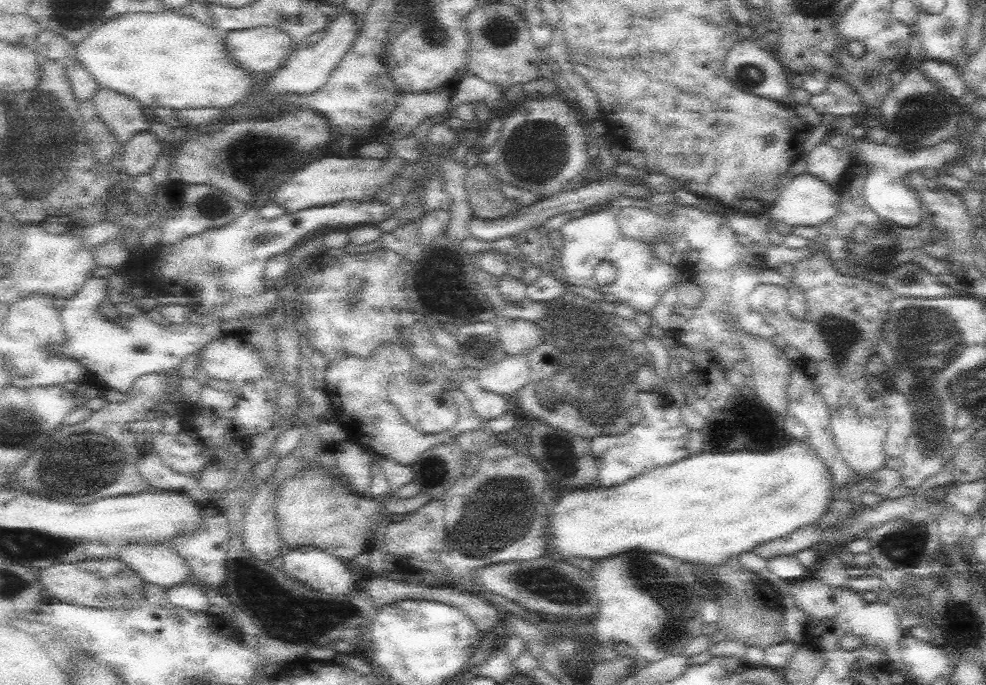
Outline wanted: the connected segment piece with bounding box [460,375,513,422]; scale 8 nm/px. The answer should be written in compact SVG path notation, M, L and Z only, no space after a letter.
M466 375L461 380L460 387L470 399L474 412L479 414L479 417L483 418L485 422L494 420L494 418L502 416L505 411L513 408L510 400L505 400L503 394L488 392L482 388L476 377Z

